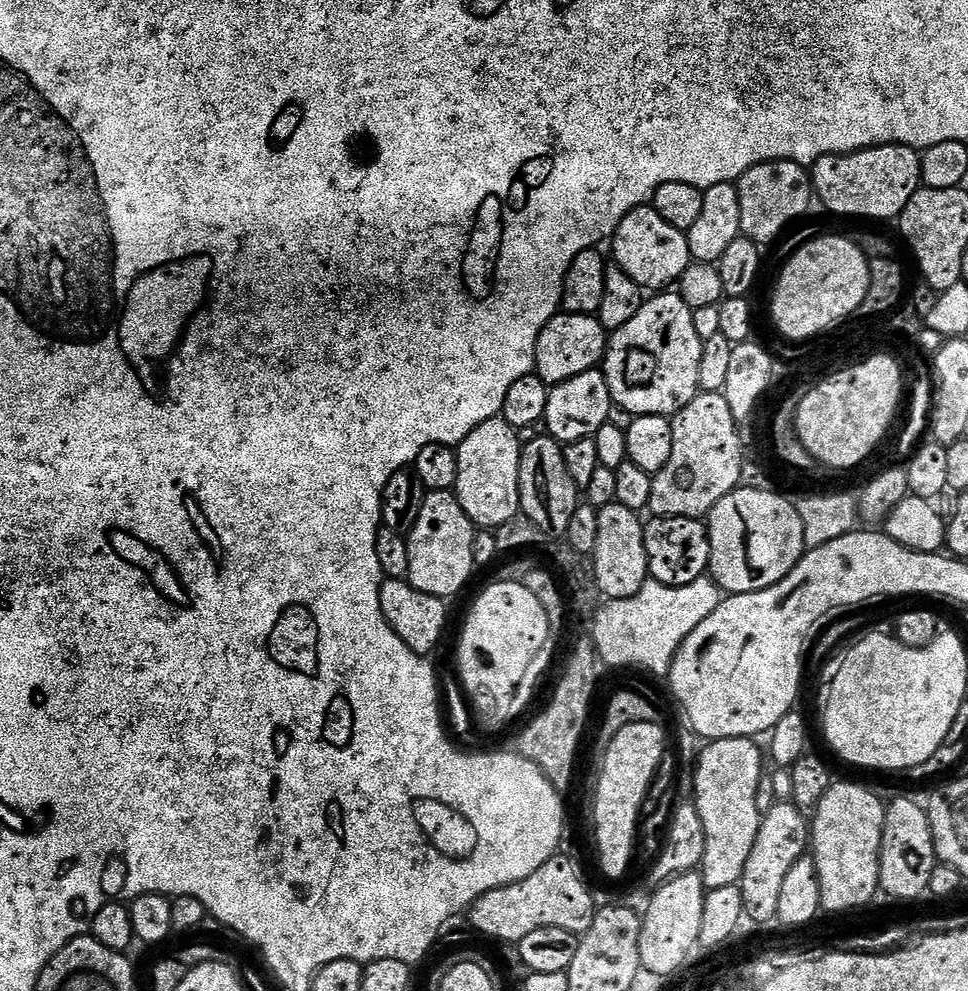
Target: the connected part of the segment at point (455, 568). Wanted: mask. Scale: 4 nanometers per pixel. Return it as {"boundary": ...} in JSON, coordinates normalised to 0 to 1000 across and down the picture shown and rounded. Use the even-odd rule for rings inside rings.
{"boundary":[[[466,495],[442,496],[435,504],[432,521],[425,537],[420,538],[421,546],[421,588],[440,599],[456,603],[471,601],[483,589],[490,577],[487,551],[493,534],[488,524],[477,515]]]}

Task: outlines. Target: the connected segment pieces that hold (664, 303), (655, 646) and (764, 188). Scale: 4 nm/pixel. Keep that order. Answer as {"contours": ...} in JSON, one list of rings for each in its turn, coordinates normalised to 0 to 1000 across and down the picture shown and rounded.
{"contours":[[[[686,293],[681,297],[675,298],[675,301],[666,302],[663,313],[659,313],[659,317],[655,317],[655,321],[651,321],[651,325],[647,325],[647,329],[643,329],[638,334],[631,336],[627,352],[624,356],[622,364],[622,374],[626,385],[630,390],[630,398],[632,399],[633,409],[637,413],[646,412],[649,418],[653,420],[688,420],[695,421],[699,416],[706,414],[713,407],[719,397],[723,395],[723,386],[721,385],[721,368],[725,365],[725,353],[727,352],[727,344],[721,341],[721,337],[717,333],[717,321],[715,320],[716,312],[704,301],[701,294]]],[[[730,580],[699,593],[670,583],[651,603],[628,605],[617,613],[610,645],[616,651],[617,663],[632,674],[666,674],[669,678],[686,680],[707,645],[721,628],[738,620],[745,604],[744,592]]],[[[815,161],[780,165],[762,183],[762,208],[767,214],[764,233],[781,246],[792,248],[813,226],[833,217],[835,205],[840,202],[841,191],[836,175],[827,166]]]]}

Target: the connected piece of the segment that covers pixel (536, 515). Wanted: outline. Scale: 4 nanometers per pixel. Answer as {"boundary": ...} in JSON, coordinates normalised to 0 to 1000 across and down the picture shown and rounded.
{"boundary":[[[559,438],[559,440],[552,441],[551,444],[540,445],[537,454],[537,515],[548,528],[559,533],[563,539],[586,538],[589,523],[593,521],[593,515],[600,501],[600,493],[595,491],[593,482],[589,482],[588,476],[585,475],[582,451],[571,440]]]}

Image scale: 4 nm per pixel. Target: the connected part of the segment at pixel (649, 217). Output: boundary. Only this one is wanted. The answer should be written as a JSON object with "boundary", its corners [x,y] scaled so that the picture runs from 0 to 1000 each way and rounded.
{"boundary":[[[673,208],[651,212],[630,239],[631,246],[631,261],[666,293],[686,293],[697,288],[711,267],[716,265],[709,235],[692,228],[692,224],[688,224]]]}

